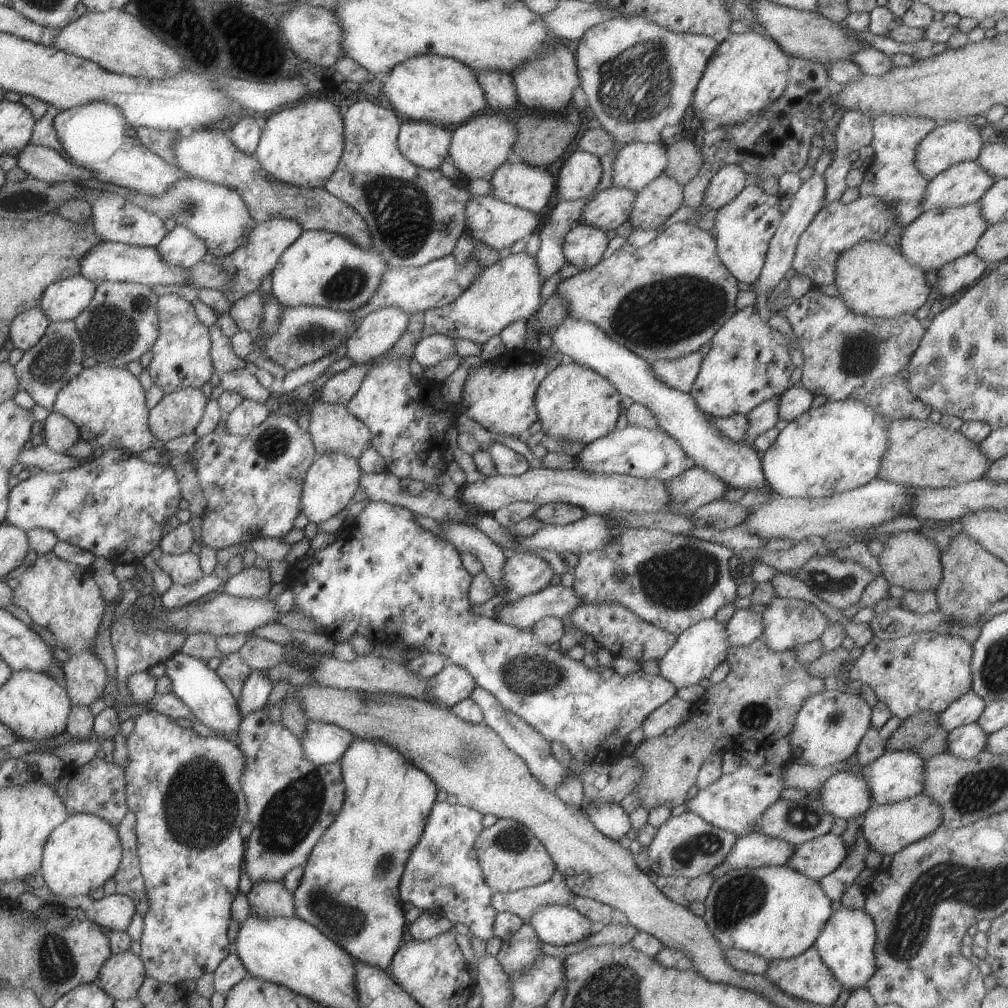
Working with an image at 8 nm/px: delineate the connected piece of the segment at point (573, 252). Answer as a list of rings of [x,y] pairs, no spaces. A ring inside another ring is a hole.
[[[580,222],[568,232],[563,244],[567,263],[586,271],[603,260],[609,239],[606,231]]]

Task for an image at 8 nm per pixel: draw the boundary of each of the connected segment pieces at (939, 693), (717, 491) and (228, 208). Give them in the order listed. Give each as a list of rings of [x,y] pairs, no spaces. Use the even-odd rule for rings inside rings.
[[[918,632],[913,634],[908,634],[907,636],[900,636],[896,639],[887,639],[881,640],[880,638],[874,637],[873,640],[863,648],[864,652],[862,655],[855,661],[855,665],[851,666],[849,670],[849,680],[853,686],[868,686],[871,688],[878,697],[879,701],[888,706],[888,709],[891,711],[893,716],[896,716],[898,719],[904,721],[910,716],[913,716],[919,711],[931,711],[934,713],[942,713],[946,708],[950,707],[950,704],[961,698],[964,694],[967,694],[972,689],[972,672],[971,672],[971,663],[973,660],[973,646],[970,645],[964,638],[960,636],[958,632],[956,633],[934,633],[934,632]]]
[[[701,467],[690,468],[665,484],[672,500],[671,508],[666,512],[676,514],[690,514],[715,502],[730,488],[715,473]]]
[[[190,177],[179,181],[162,197],[152,197],[137,191],[121,196],[134,205],[156,214],[162,221],[168,216],[176,217],[176,223],[186,226],[207,245],[208,253],[214,258],[227,256],[248,243],[257,222],[250,216],[246,204],[237,191],[223,185]]]

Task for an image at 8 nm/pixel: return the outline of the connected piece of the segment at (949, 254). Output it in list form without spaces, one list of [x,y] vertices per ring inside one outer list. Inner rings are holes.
[[[980,201],[948,209],[935,207],[924,211],[921,216],[905,227],[898,250],[908,258],[910,263],[920,266],[924,272],[938,272],[940,268],[957,260],[960,256],[975,253],[978,240],[989,226],[984,219]]]

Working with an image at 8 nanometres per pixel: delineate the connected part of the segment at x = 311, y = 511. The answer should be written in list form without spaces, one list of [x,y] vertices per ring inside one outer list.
[[[342,452],[317,454],[314,463],[308,468],[302,492],[301,512],[308,520],[320,524],[352,504],[364,474],[358,462],[358,459]]]

